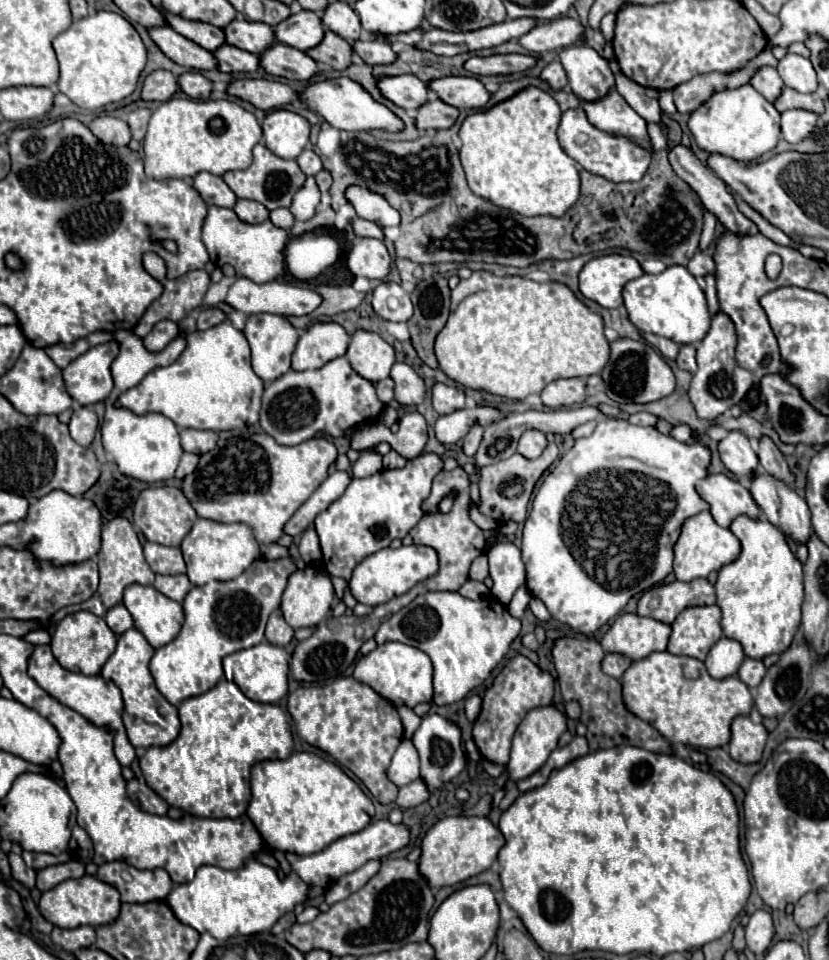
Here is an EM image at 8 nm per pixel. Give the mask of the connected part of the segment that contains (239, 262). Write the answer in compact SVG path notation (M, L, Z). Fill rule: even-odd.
M208 207L208 217L204 221L202 229L202 241L210 253L210 261L216 267L232 265L236 269L238 277L252 279L256 283L266 283L284 273L284 243L288 239L288 233L284 229L274 227L270 221L264 221L260 225L248 225L242 223L232 209L224 207Z

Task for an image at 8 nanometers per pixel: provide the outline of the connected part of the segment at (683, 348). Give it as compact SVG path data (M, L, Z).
M680 345L680 353L676 357L678 367L684 369L684 371L694 373L696 371L696 359L694 359L694 355L696 355L696 347L694 345Z

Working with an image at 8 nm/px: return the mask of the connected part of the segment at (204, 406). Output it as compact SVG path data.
M224 319L216 327L206 331L194 331L186 335L186 349L184 353L168 367L158 367L146 379L126 391L120 399L120 407L128 407L130 411L142 415L148 411L156 411L172 419L178 427L192 427L192 429L210 429L210 431L230 431L244 425L253 425L259 420L262 406L263 381L254 373L251 366L251 350L242 331L238 331L230 319Z

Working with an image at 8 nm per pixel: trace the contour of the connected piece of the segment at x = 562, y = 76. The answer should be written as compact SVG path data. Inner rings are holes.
M560 61L548 63L548 65L544 67L544 71L540 73L540 77L542 77L544 81L548 81L548 85L550 85L552 89L564 89L564 87L568 85L568 77L566 77L566 71L564 71L564 67L562 67Z

